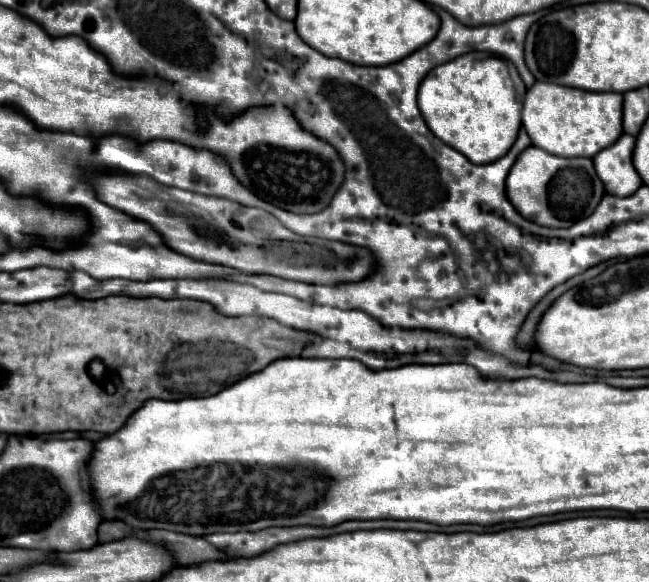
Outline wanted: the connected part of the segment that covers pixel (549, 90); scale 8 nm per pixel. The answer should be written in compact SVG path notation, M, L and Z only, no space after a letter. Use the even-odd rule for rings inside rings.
M534 82L524 98L522 124L532 138L532 144L550 154L574 158L594 158L600 150L614 144L622 134L622 96L620 94L590 94L570 86L550 86L550 82Z

